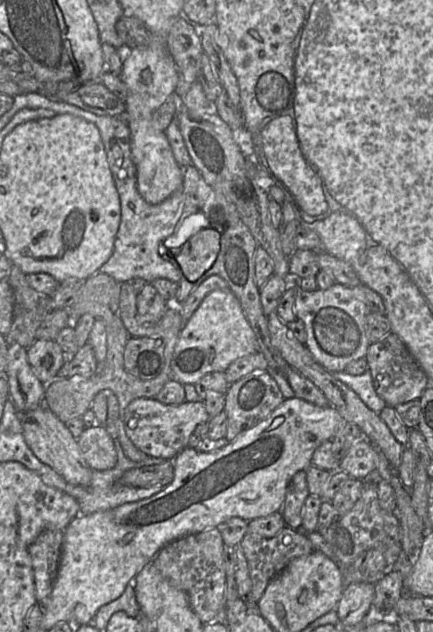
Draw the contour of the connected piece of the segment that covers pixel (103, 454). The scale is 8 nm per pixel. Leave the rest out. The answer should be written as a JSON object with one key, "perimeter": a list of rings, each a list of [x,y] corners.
{"perimeter":[[[103,426],[86,428],[77,439],[82,456],[93,471],[112,469],[117,463],[114,439]]]}

